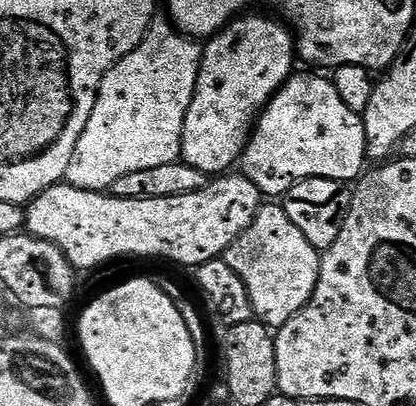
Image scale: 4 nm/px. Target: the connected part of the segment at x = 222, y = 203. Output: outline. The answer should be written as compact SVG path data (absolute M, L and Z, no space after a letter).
M222 175L211 180L200 191L192 195L176 195L168 199L120 199L105 192L84 191L59 183L48 187L39 197L25 206L25 232L39 237L64 251L64 255L75 270L94 269L106 265L117 257L163 257L178 265L197 267L221 258L228 246L252 223L258 210L264 204L264 194L247 177L241 175Z

